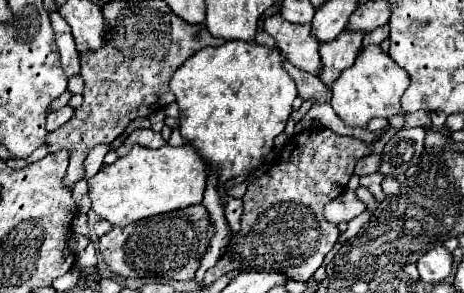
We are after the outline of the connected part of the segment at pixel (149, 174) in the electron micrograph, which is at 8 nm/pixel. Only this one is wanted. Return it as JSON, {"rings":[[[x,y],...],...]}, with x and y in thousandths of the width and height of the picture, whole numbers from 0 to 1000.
{"rings":[[[364,491],[321,512],[287,498],[278,526],[252,539],[239,567],[222,567],[188,614],[196,710],[244,771],[274,771],[291,751],[433,696],[446,614],[446,567],[416,498],[373,505]]]}

